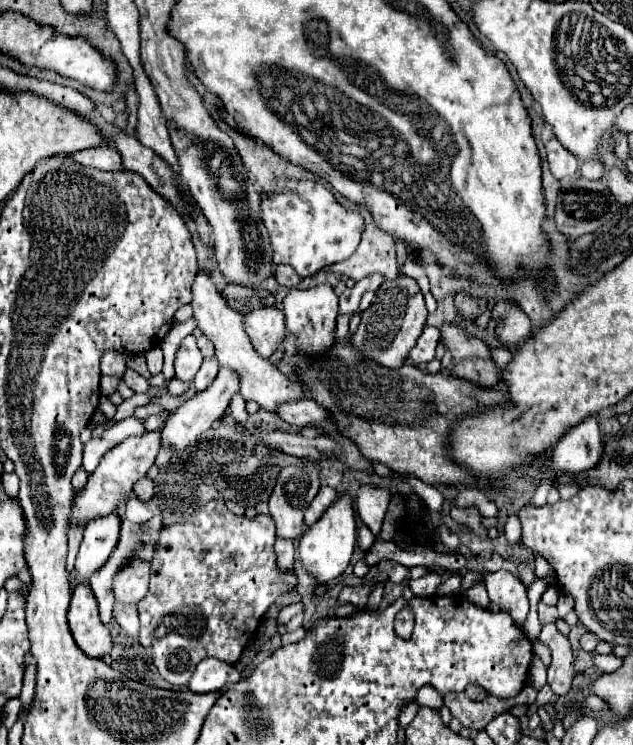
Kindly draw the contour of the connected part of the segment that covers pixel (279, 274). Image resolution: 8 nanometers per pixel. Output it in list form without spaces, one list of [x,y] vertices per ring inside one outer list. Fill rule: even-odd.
[[[277,266],[273,270],[273,276],[281,286],[287,286],[287,288],[295,288],[299,282],[303,282],[303,278],[299,274],[295,274],[295,270],[291,270],[291,266]]]

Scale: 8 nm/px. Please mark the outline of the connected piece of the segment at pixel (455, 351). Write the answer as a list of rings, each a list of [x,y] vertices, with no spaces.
[[[443,322],[441,326],[441,342],[445,346],[445,350],[449,350],[453,354],[453,360],[459,362],[467,356],[481,356],[481,358],[489,358],[489,348],[483,340],[475,338],[473,334],[469,334],[465,328],[457,326],[457,324],[449,324]]]

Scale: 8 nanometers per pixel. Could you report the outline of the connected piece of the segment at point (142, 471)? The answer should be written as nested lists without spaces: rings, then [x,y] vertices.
[[[157,428],[155,432],[147,432],[143,436],[135,436],[135,438],[127,438],[123,440],[119,446],[115,446],[115,450],[109,450],[99,468],[89,476],[89,482],[85,486],[85,490],[81,494],[77,494],[77,498],[73,500],[73,514],[71,514],[71,526],[81,522],[83,526],[87,526],[87,522],[91,522],[95,516],[105,516],[113,510],[117,510],[119,502],[127,496],[127,492],[133,490],[133,484],[147,474],[147,470],[153,466],[155,456],[161,448],[161,428]]]

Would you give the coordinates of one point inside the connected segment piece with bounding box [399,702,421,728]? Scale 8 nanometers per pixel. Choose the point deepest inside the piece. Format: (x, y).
(409, 711)

